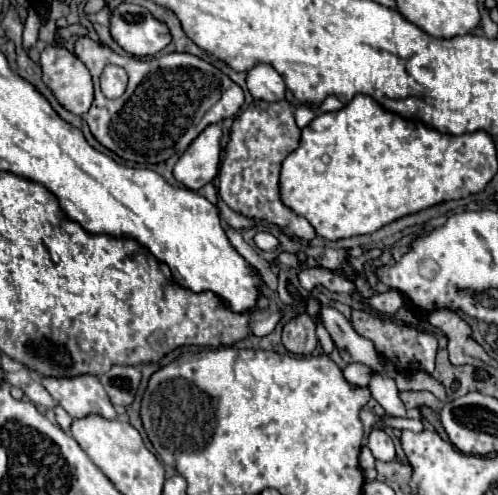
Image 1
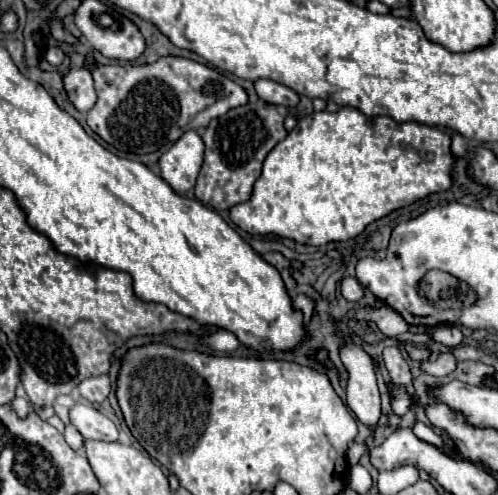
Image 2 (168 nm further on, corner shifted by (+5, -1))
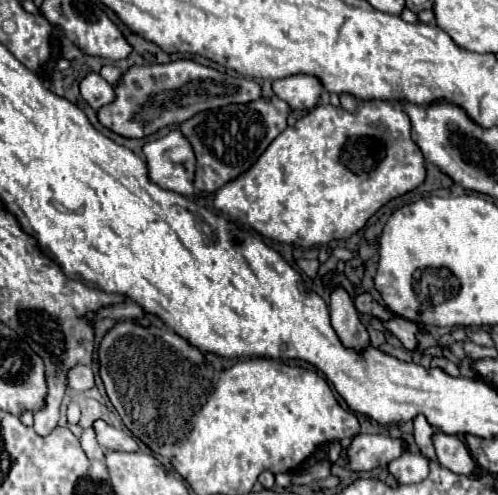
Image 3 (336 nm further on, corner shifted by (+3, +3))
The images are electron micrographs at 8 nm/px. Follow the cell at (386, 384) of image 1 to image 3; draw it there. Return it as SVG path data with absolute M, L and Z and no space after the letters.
M357 434L347 448L349 470L359 474L387 466L403 448L403 440L391 438L389 434Z

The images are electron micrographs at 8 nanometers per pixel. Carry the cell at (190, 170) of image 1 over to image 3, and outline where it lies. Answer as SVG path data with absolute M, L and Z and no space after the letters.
M171 130L167 136L157 138L153 142L147 142L143 146L143 154L145 154L145 162L147 162L147 170L149 170L149 180L165 190L177 192L185 198L193 198L193 172L195 172L195 154L191 152L191 144L187 144L187 140L183 140L183 136L179 136L179 132Z

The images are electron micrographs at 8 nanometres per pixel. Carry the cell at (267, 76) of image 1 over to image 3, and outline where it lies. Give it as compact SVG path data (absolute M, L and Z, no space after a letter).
M295 74L273 82L273 92L293 110L311 110L317 106L323 86L321 80L309 74Z

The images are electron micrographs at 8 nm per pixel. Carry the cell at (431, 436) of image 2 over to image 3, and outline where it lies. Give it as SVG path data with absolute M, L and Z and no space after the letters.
M435 432L433 444L435 444L435 450L437 450L437 458L445 468L453 470L455 474L473 476L475 462L469 454L467 444L459 436L449 436L449 434L443 434L443 432Z

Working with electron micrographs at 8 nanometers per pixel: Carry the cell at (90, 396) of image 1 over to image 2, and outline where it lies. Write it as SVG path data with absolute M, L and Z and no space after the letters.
M79 400L69 410L69 420L87 440L117 440L115 424L89 402Z

